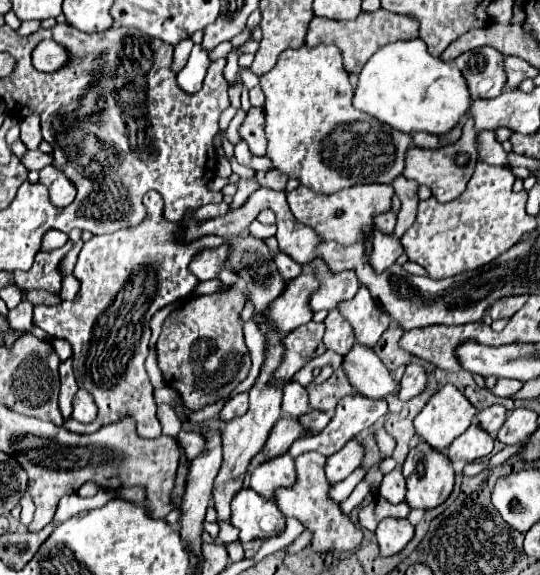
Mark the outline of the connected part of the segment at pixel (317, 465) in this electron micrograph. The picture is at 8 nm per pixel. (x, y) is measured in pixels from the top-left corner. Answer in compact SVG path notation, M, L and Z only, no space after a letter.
M306 452L300 454L296 460L296 482L294 486L288 488L278 488L274 490L274 500L278 510L282 510L284 518L296 518L304 524L304 530L312 532L312 540L310 540L310 550L314 552L346 552L346 550L354 550L364 534L362 530L350 520L350 516L346 516L340 508L340 504L336 500L330 498L330 488L332 484L328 482L326 474L324 474L324 466L326 466L326 458L318 452Z

